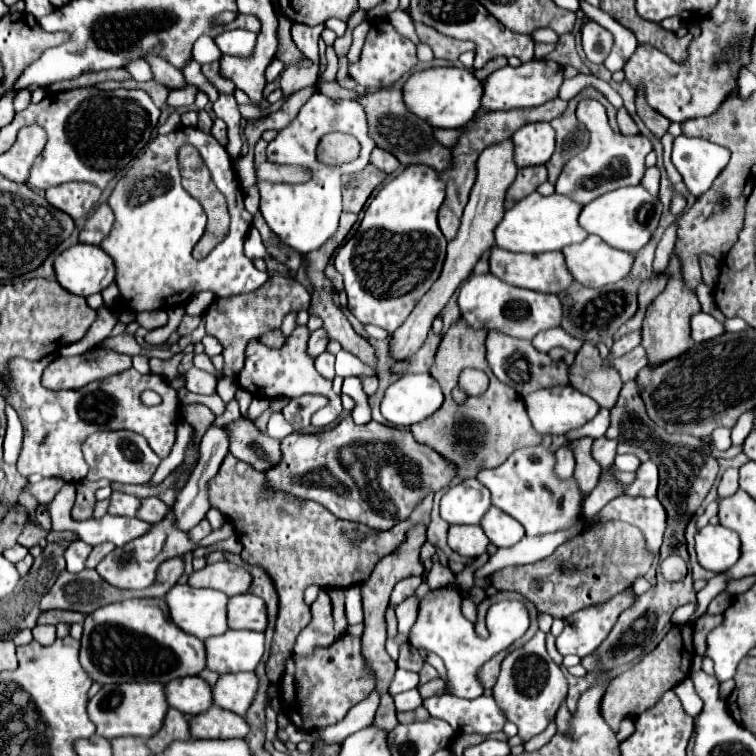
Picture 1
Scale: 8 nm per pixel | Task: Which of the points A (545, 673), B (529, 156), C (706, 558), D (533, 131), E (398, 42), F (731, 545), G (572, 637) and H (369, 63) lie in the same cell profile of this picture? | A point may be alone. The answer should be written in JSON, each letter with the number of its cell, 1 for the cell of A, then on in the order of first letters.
{"A":1,"B":2,"C":3,"D":2,"E":4,"F":3,"G":5,"H":4}

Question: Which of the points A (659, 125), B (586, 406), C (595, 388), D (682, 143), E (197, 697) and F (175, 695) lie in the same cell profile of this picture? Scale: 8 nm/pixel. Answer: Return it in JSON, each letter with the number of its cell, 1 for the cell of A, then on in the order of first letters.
{"A":1,"B":2,"C":3,"D":4,"E":5,"F":5}

